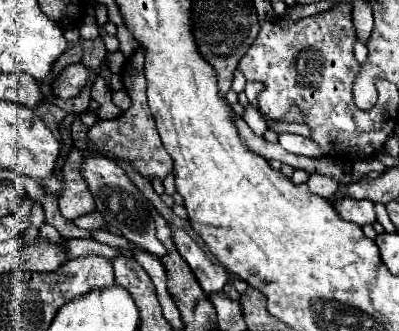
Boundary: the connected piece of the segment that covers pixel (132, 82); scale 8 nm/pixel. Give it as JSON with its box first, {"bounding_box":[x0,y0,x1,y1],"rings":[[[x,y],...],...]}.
{"bounding_box":[88,49,172,181],"rings":[[[138,49],[128,59],[128,63],[124,65],[124,71],[122,71],[124,89],[128,91],[128,95],[132,99],[132,107],[128,111],[124,111],[124,115],[118,117],[118,119],[98,121],[88,131],[88,141],[96,149],[106,149],[106,151],[112,151],[116,157],[128,159],[140,171],[140,175],[144,175],[146,179],[162,181],[172,171],[172,157],[166,153],[166,149],[164,149],[164,145],[160,141],[160,135],[156,131],[152,113],[148,109],[148,103],[146,103],[146,79],[144,79],[142,69],[144,69],[144,53],[142,53],[142,49]]]}

